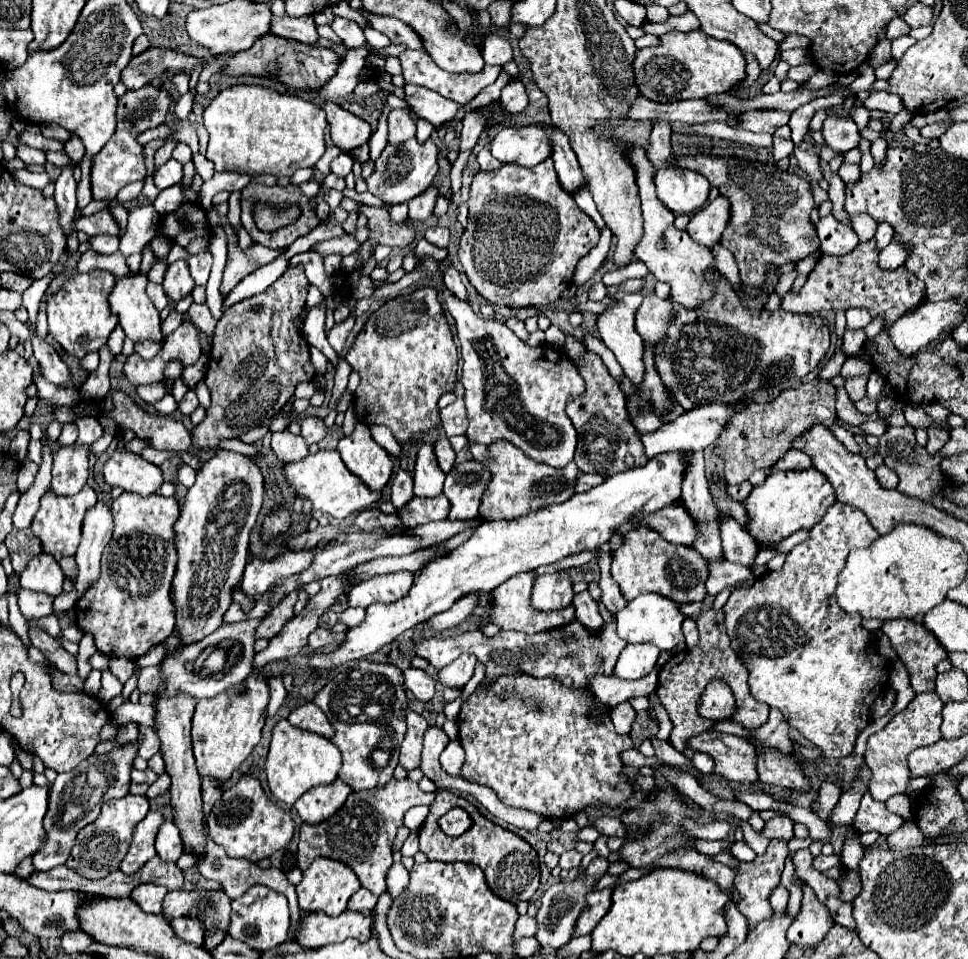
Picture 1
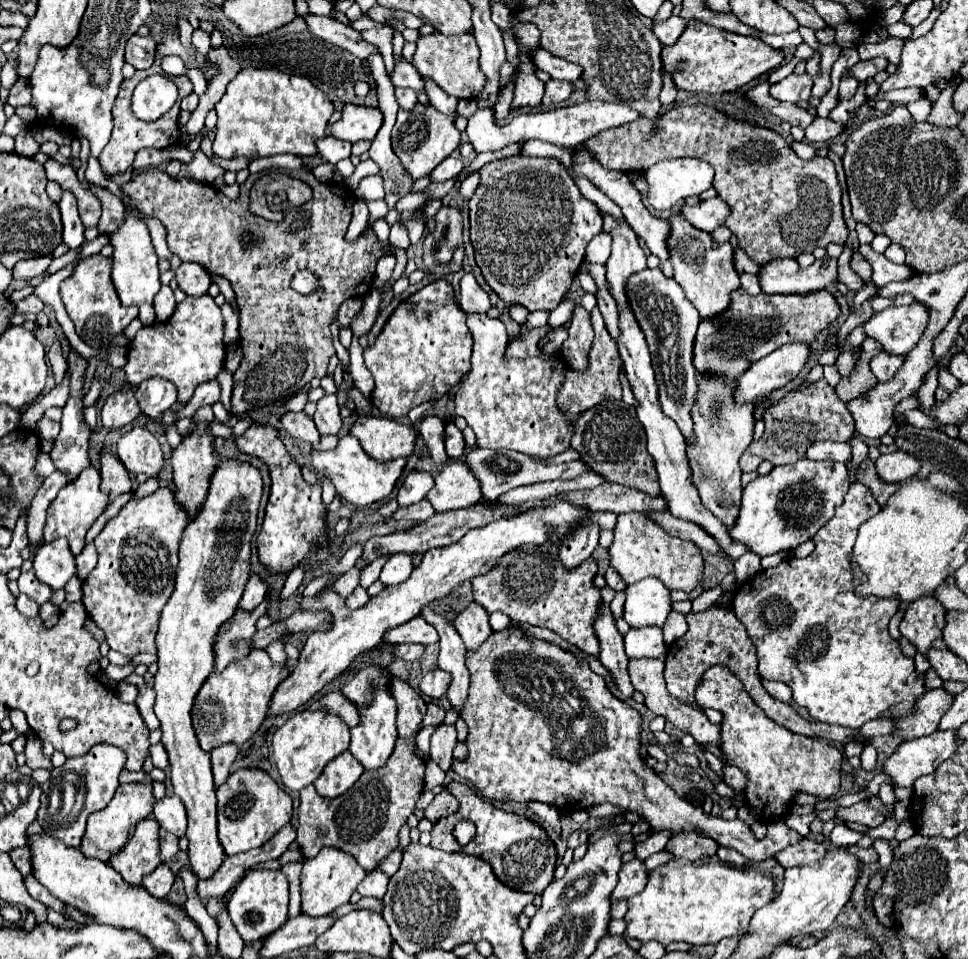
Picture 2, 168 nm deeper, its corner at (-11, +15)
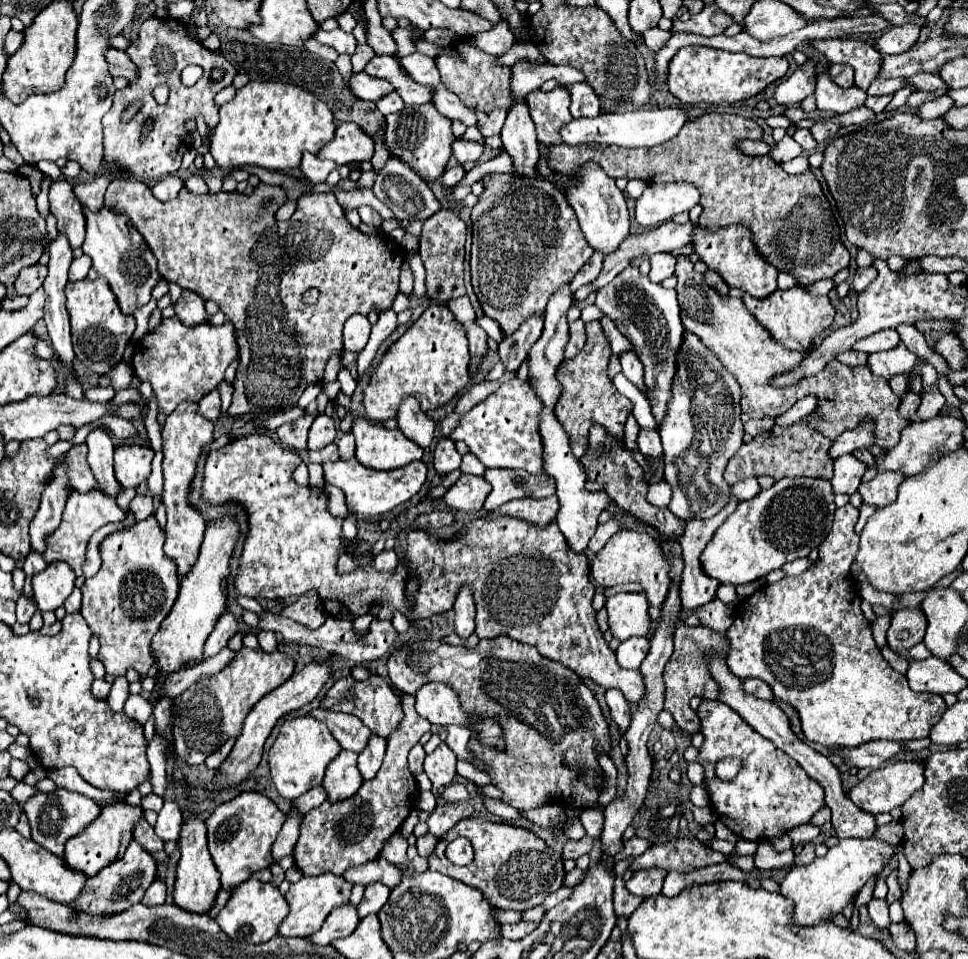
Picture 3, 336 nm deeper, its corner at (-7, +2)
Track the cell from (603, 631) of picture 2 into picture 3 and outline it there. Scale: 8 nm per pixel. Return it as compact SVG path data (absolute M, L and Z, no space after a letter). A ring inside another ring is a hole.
M608 689L606 691L606 703L608 703L612 719L618 723L620 731L626 733L626 729L630 725L630 703L628 703L628 699L618 689Z

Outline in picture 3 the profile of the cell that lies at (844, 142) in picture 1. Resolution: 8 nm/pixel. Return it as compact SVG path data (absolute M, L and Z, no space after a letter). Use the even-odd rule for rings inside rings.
M830 65L830 77L842 89L850 89L854 85L854 69L850 65Z

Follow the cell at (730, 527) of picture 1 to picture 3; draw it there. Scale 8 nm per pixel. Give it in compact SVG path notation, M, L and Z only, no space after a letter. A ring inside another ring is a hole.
M686 331L684 349L680 349L680 369L676 373L676 385L672 387L672 401L668 403L668 417L660 427L666 463L664 475L674 491L668 509L678 519L706 519L720 513L728 505L730 485L724 481L724 471L728 461L744 445L746 435L740 413L740 385L736 385L736 379L720 365L720 361L704 347L704 343L694 333Z

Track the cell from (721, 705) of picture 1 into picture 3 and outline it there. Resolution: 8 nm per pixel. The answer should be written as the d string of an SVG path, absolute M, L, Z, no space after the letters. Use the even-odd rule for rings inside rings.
M704 699L698 707L698 717L706 737L698 763L706 771L706 785L718 817L740 839L766 841L772 837L782 837L792 827L808 823L812 815L826 805L824 787L804 773L798 761L792 761L792 757L776 749L772 741L760 737L760 733L748 727L732 707L718 699ZM724 757L738 757L742 761L742 769L732 781L722 781L716 777L716 763Z

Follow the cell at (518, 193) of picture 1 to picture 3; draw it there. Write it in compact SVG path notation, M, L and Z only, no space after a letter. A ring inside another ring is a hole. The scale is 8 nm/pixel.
M488 173L482 183L484 191L472 207L472 287L484 313L498 321L506 335L512 335L528 317L546 313L550 295L572 281L594 249L584 239L564 191L550 181L516 177L514 173Z

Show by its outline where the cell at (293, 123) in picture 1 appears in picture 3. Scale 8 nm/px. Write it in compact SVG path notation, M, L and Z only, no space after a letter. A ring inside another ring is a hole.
M250 81L236 91L230 103L220 107L220 121L210 139L210 153L222 169L256 165L288 173L300 165L304 151L318 153L334 137L334 131L332 111L312 93L288 83Z

